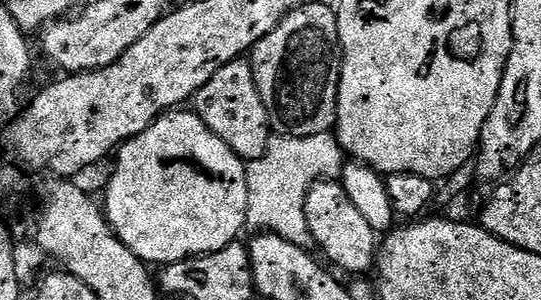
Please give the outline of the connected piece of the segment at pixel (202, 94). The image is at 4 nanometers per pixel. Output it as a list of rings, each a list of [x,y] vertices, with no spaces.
[[[237,59],[226,63],[196,93],[194,111],[206,123],[230,151],[234,151],[241,161],[247,163],[258,159],[268,149],[268,143],[274,134],[268,125],[266,103],[262,103],[262,95],[258,95],[258,87],[254,83],[254,71],[247,60]]]

